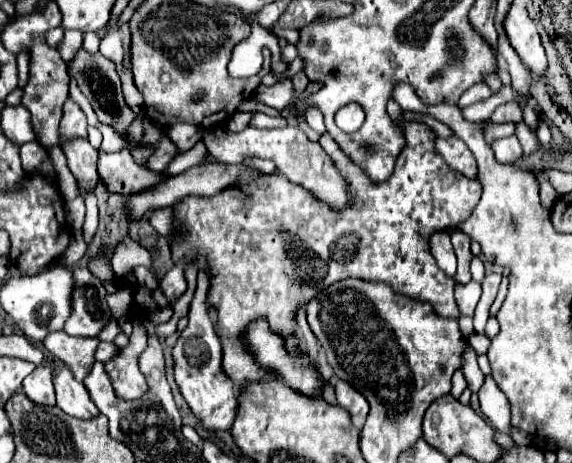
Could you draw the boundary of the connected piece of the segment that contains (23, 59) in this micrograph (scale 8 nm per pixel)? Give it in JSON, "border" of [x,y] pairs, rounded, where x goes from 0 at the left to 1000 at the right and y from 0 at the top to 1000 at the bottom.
{"border":[[[37,112],[30,121],[30,138],[33,138],[33,190],[44,190],[47,181],[47,164],[51,164],[51,117],[47,112]]]}

